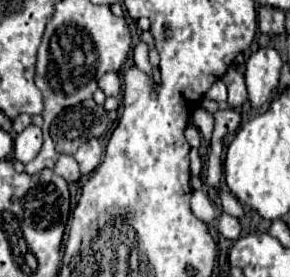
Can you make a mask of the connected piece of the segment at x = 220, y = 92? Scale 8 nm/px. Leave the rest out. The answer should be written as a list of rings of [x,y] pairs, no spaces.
[[[217,80],[217,82],[211,86],[211,90],[207,92],[207,96],[209,96],[211,100],[217,100],[217,102],[225,102],[225,100],[227,100],[227,88],[225,88],[223,80]]]

